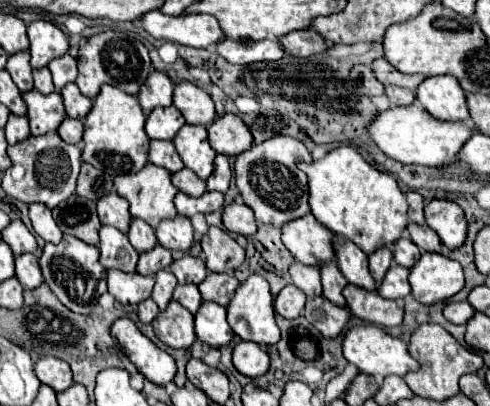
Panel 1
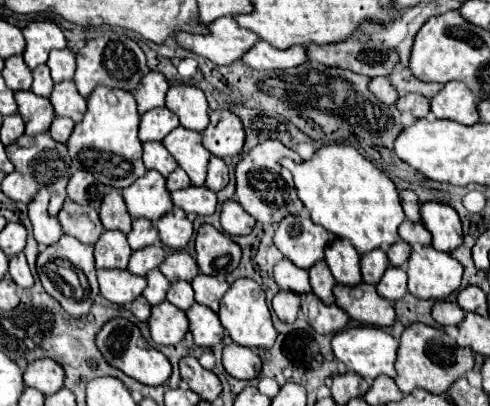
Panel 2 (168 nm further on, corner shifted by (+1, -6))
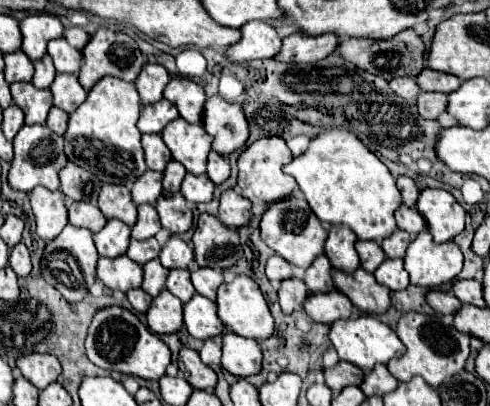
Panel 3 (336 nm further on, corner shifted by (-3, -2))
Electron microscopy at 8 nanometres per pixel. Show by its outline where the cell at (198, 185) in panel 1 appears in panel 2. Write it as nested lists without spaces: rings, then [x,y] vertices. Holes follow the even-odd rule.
[[[178,167],[178,169],[174,169],[174,171],[168,175],[166,187],[168,187],[168,191],[178,191],[178,189],[190,187],[190,179],[188,179],[188,175]]]

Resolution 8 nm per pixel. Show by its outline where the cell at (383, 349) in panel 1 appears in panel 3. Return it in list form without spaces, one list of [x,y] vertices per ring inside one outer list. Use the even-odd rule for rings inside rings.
[[[370,315],[332,323],[330,341],[332,341],[332,345],[338,351],[342,361],[348,361],[348,363],[360,367],[362,371],[372,371],[372,367],[378,365],[378,363],[386,365],[390,359],[402,357],[404,351],[406,351],[402,341],[398,339],[396,331],[392,331],[386,323],[382,323],[382,321],[378,321],[376,317],[370,317]]]

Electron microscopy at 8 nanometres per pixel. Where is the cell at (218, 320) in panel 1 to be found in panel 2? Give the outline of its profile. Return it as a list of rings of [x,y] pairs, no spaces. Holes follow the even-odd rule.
[[[194,303],[188,311],[186,311],[186,317],[188,317],[188,331],[192,333],[194,337],[194,343],[198,347],[214,347],[216,343],[220,343],[226,335],[222,323],[218,321],[218,315],[204,307],[202,303]]]

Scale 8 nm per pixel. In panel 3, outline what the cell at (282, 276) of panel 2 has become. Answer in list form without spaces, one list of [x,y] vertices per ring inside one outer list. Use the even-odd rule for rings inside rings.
[[[274,255],[274,257],[270,257],[268,259],[268,263],[266,263],[266,277],[272,281],[272,283],[280,283],[280,281],[284,281],[284,279],[290,279],[290,277],[294,277],[296,273],[294,273],[294,267],[286,261],[286,259],[282,259],[280,255]]]

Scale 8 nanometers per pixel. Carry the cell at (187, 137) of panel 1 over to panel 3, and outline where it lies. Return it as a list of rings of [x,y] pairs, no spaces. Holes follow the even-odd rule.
[[[178,117],[162,131],[162,139],[168,145],[172,157],[180,161],[188,173],[206,173],[212,137],[204,131],[202,125],[192,125]]]

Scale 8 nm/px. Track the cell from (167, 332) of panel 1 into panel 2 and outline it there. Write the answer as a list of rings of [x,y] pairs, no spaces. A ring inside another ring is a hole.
[[[164,301],[152,307],[148,327],[150,327],[152,341],[156,345],[174,345],[174,343],[180,343],[188,333],[188,319],[184,311]]]

